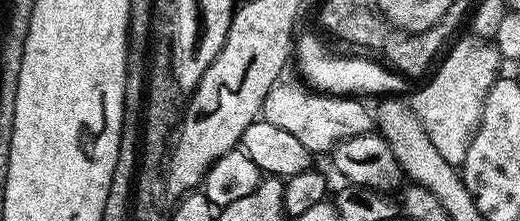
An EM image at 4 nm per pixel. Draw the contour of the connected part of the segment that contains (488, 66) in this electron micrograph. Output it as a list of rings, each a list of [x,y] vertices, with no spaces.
[[[458,39],[444,53],[432,75],[424,81],[426,84],[417,93],[414,91],[407,100],[409,108],[422,124],[432,145],[439,150],[440,157],[454,166],[460,166],[467,158],[467,150],[471,150],[471,138],[475,138],[477,127],[481,125],[485,99],[491,86],[502,75],[503,67],[496,44],[468,39]]]

